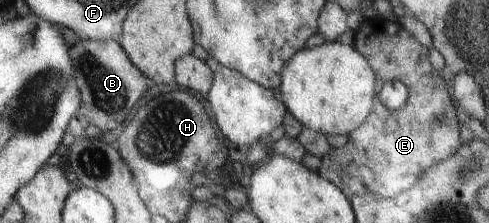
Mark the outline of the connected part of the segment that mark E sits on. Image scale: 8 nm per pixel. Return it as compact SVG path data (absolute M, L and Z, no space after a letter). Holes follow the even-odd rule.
M382 17L364 19L349 41L376 73L375 101L371 117L349 134L343 148L333 149L321 157L317 173L335 183L343 193L347 193L347 197L374 193L390 198L411 188L427 169L451 157L459 149L461 121L458 107L451 95L438 88L431 79L434 70L429 63L429 50L397 20L390 22ZM397 80L408 87L408 101L401 109L390 110L379 101L379 92L385 82Z

